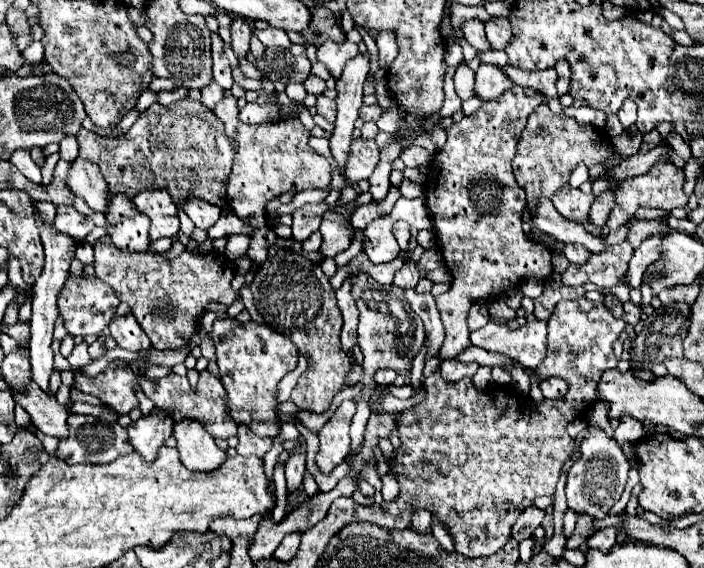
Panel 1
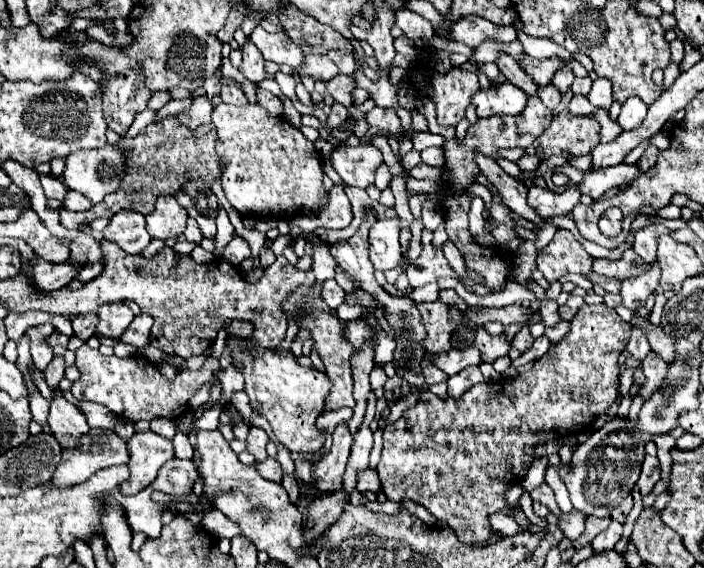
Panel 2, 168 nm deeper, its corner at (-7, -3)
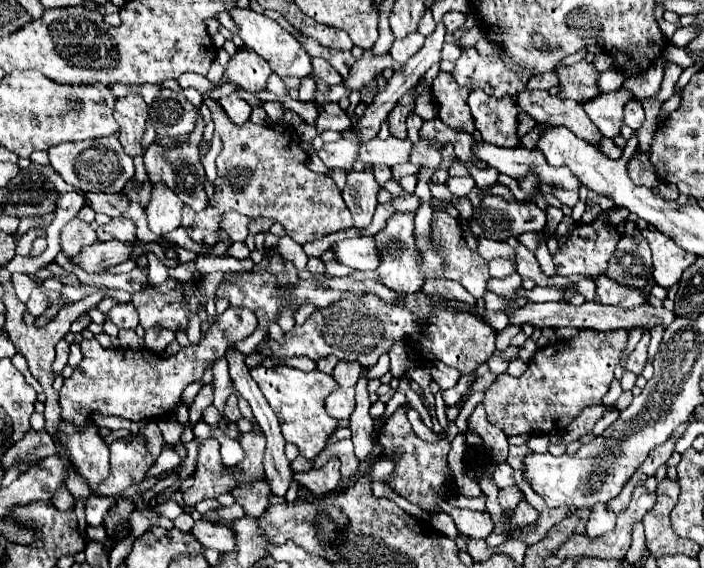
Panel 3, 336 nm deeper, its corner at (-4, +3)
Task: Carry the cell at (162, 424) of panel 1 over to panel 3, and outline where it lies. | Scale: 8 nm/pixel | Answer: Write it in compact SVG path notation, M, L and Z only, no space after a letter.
M132 437L130 441L126 441L126 439L116 439L116 441L112 441L112 445L110 445L110 477L108 477L106 481L102 481L102 483L94 489L94 493L100 495L100 497L118 495L118 493L122 493L126 487L144 481L146 471L148 471L152 465L154 465L154 459L152 459L152 455L146 451L146 447L144 447L144 437Z

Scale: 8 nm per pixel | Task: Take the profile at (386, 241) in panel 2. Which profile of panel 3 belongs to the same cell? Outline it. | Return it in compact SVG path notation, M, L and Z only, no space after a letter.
M354 237L336 241L332 243L332 251L336 261L350 269L370 271L380 265L380 253L378 249L374 249L374 237Z

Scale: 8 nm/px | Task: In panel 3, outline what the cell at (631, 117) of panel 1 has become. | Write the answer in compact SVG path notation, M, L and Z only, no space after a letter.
M630 101L630 105L626 105L626 109L624 109L624 125L632 127L636 131L636 129L640 129L642 123L644 123L644 109L642 109L640 101Z

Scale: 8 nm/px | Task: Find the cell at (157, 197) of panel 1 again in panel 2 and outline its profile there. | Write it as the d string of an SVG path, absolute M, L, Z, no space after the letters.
M161 195L157 199L155 209L147 215L147 231L155 239L171 239L179 237L185 231L187 211L177 203L173 195Z

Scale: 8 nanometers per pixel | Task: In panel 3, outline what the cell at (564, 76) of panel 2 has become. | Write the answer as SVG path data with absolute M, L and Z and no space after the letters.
M552 71L552 73L542 73L542 75L532 75L530 77L530 81L528 81L528 91L530 89L552 89L554 85L558 85L558 77L556 77L556 73Z

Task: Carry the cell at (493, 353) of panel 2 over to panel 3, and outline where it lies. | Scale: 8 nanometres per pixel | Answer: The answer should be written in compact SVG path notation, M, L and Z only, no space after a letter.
M344 293L340 301L316 309L304 325L294 325L288 333L284 333L284 339L278 343L270 337L266 337L266 347L260 349L258 353L262 357L294 357L294 355L306 355L314 361L324 359L326 355L336 355L338 359L346 361L358 361L360 365L374 365L376 357L382 353L388 353L394 343L398 341L410 341L410 347L416 347L418 353L422 353L428 361L442 361L450 367L456 367L460 373L472 373L476 371L478 365L486 363L490 355L494 353L494 337L496 331L484 323L482 317L468 313L468 311L458 311L452 307L444 307L446 299L432 295L430 303L432 311L426 319L426 323L402 307L402 303L386 303L378 295L366 293Z

